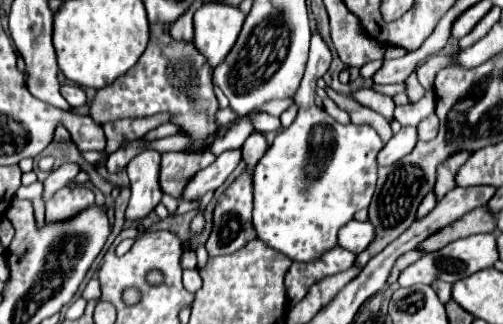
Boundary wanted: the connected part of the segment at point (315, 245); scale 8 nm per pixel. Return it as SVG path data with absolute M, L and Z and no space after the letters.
M320 31L312 33L310 41L310 59L306 65L304 79L294 95L298 103L298 117L288 129L282 129L272 147L260 159L260 165L254 169L254 229L260 241L268 247L284 253L296 263L312 263L320 259L326 251L338 245L338 231L352 221L354 213L368 207L374 187L376 187L376 155L382 149L378 133L370 125L340 125L326 111L318 109L315 103L316 83L330 67L332 53L324 43Z

